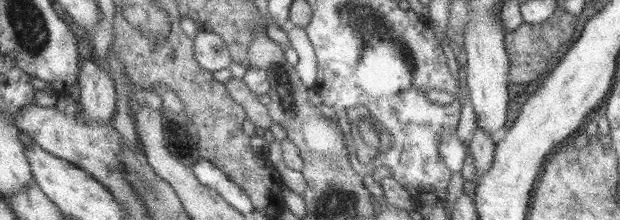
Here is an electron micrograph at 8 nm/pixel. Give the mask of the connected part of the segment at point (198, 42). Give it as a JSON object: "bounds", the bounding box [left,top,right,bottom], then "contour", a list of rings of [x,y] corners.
{"bounds":[194,31,233,72],"contour":[[[198,31],[194,37],[196,58],[207,70],[217,72],[229,69],[233,64],[233,55],[222,36],[213,32]]]}

